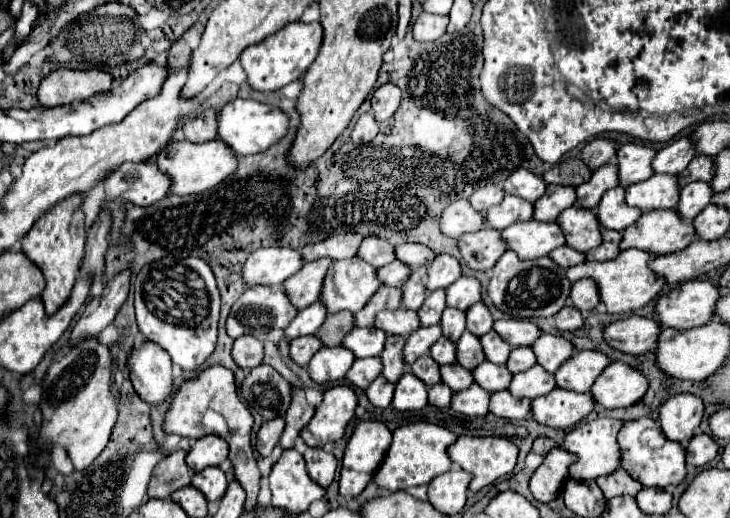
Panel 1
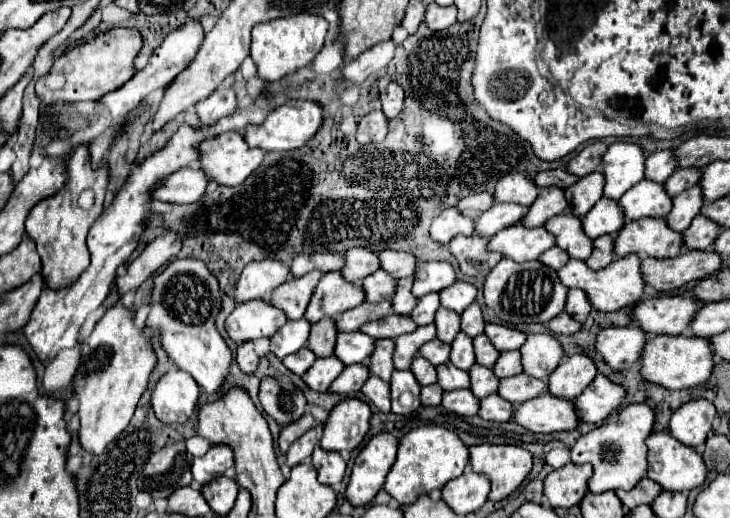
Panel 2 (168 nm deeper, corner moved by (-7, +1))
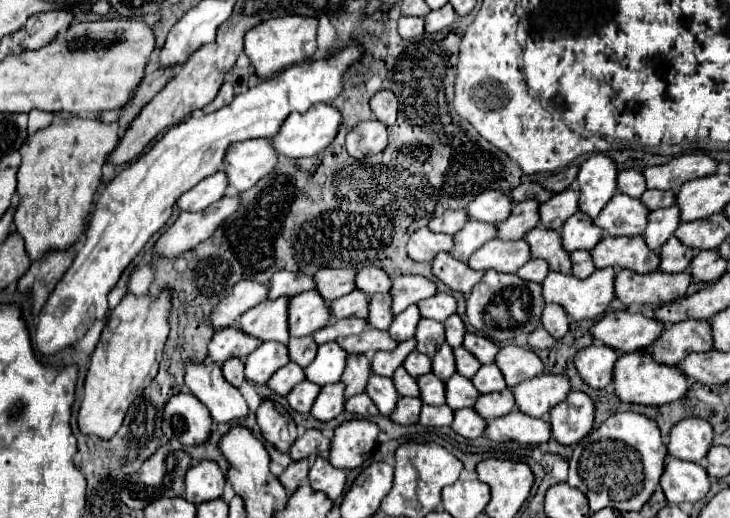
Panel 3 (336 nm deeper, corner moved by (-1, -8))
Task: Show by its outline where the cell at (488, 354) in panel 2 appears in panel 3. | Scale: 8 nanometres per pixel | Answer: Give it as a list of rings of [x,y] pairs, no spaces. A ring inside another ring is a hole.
[[[465,347],[455,349],[455,363],[457,363],[457,373],[467,379],[471,379],[481,367],[479,359],[475,359],[475,355],[471,355]]]

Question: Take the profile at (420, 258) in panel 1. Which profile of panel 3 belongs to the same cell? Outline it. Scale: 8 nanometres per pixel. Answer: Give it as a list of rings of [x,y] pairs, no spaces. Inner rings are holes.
[[[363,267],[355,277],[357,289],[375,295],[375,293],[389,293],[391,291],[391,277],[379,267]]]

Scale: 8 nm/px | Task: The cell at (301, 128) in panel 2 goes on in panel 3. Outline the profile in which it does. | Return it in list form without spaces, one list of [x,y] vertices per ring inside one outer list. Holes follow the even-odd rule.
[[[315,103],[311,111],[289,115],[279,135],[269,139],[271,147],[285,157],[311,157],[323,151],[335,137],[341,123],[339,111],[329,103]]]

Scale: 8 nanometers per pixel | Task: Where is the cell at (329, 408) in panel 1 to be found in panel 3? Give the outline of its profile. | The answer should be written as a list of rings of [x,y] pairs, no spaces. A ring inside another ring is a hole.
[[[349,419],[335,427],[329,447],[329,463],[339,469],[363,465],[377,443],[379,427],[369,419]]]

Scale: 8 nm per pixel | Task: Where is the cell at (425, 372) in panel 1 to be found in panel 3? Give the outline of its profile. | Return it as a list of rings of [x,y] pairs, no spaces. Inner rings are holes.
[[[399,367],[393,375],[395,387],[399,395],[409,395],[409,397],[419,397],[419,385],[415,383],[415,377],[407,375],[407,371],[403,367]]]

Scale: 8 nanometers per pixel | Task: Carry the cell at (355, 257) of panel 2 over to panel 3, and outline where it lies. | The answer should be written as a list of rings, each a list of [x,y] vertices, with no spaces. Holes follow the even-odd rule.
[[[319,269],[313,279],[327,301],[335,301],[355,289],[355,271],[347,269]]]

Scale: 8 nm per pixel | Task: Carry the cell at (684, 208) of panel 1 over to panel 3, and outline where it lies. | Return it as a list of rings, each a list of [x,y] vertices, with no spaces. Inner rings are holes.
[[[677,205],[651,211],[649,213],[649,225],[645,229],[645,241],[651,249],[659,251],[663,243],[675,235],[675,229],[681,225],[681,211]]]

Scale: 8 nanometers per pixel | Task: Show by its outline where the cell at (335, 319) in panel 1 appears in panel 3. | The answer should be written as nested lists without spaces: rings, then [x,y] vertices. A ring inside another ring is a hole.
[[[291,337],[287,343],[289,349],[289,357],[291,361],[295,361],[297,365],[301,365],[303,369],[311,363],[311,359],[315,359],[315,351],[319,349],[319,345],[313,341],[313,337]]]

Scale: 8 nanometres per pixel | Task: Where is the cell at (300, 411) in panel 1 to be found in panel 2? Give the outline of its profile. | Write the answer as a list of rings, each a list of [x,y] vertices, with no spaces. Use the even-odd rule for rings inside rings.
[[[313,428],[313,430],[309,430],[309,434],[303,434],[297,442],[293,442],[293,446],[287,452],[287,462],[285,462],[287,468],[293,468],[293,466],[305,462],[307,458],[311,458],[313,448],[319,444],[319,440],[321,440],[321,430]]]

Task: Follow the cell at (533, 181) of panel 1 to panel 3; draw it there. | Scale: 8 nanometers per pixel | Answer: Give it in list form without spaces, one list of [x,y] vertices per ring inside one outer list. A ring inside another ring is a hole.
[[[497,189],[485,191],[481,195],[477,195],[469,207],[467,213],[473,219],[479,221],[487,221],[487,223],[501,223],[503,219],[507,219],[507,215],[511,215],[511,207],[513,207],[513,199]]]

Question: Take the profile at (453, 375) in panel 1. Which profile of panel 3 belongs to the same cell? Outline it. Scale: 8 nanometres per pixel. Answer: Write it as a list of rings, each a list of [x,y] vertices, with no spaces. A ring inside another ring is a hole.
[[[427,373],[427,375],[421,375],[417,381],[419,381],[419,387],[421,387],[423,403],[429,403],[429,405],[443,405],[445,403],[441,379],[435,379],[435,375]]]

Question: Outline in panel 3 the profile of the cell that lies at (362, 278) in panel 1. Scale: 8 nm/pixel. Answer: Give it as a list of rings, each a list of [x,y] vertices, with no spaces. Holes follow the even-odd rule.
[[[303,291],[289,301],[289,333],[291,337],[313,335],[331,321],[331,307],[319,291]]]

